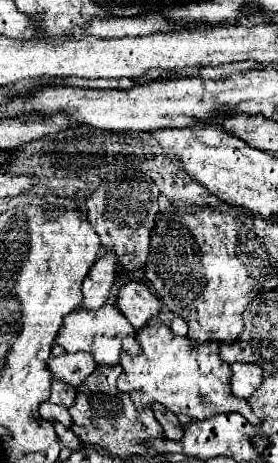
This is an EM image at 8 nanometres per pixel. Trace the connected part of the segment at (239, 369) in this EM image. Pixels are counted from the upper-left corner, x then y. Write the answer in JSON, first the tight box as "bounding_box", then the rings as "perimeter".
{"bounding_box":[230,363,262,399],"perimeter":[[[232,363],[230,387],[236,397],[248,399],[262,383],[262,369],[254,363]]]}

